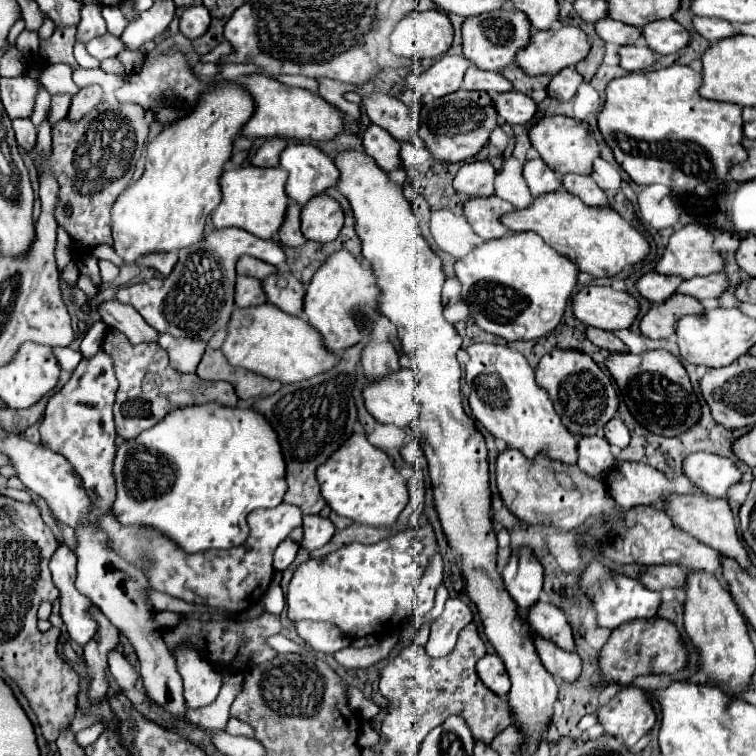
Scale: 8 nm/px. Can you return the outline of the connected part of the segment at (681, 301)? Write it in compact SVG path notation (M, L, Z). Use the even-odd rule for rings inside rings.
M672 294L662 304L654 304L642 318L640 318L640 332L646 338L668 338L674 334L676 320L686 314L702 314L702 304L684 294Z

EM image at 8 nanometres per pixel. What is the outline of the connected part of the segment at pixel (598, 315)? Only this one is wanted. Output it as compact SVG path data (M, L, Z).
M584 286L572 298L572 312L586 326L622 330L634 322L638 302L610 286Z

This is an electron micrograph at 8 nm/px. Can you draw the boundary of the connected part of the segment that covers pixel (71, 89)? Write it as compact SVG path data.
M50 64L50 66L46 66L46 70L42 70L40 84L50 92L50 96L58 96L58 94L74 96L80 90L72 82L72 72L70 72L68 64Z

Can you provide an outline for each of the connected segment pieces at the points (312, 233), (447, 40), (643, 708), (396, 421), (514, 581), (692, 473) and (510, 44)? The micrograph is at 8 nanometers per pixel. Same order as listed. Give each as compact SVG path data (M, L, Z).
M326 194L310 198L302 208L302 234L306 240L332 242L338 238L342 224L344 212L340 204Z
M440 10L410 12L388 36L390 52L408 60L432 60L452 44L452 24Z
M624 688L598 710L598 722L610 736L622 738L624 746L632 748L652 730L656 714L642 690Z
M402 368L402 370L386 374L382 380L370 380L366 384L366 388L362 390L362 398L364 398L366 410L382 424L394 424L398 428L414 424L414 420L420 414L418 400L414 398L416 382L418 380L414 378L414 368Z
M518 548L510 554L508 566L502 572L504 586L520 610L530 610L540 600L542 566L528 548Z
M708 452L690 454L682 468L686 478L694 482L696 488L714 498L726 498L726 490L740 482L742 476L732 460Z
M494 10L478 16L470 16L462 24L462 52L480 70L500 70L514 62L520 48L526 46L530 38L530 22L518 10Z

